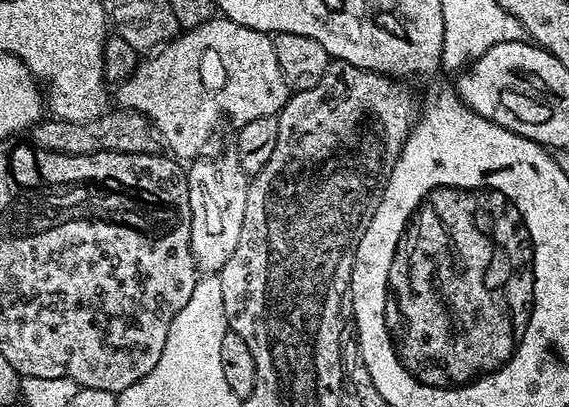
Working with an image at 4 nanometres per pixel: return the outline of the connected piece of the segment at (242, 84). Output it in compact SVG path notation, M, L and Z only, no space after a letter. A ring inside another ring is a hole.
M214 17L203 25L182 30L176 39L146 59L149 59L146 63L145 60L138 62L132 77L116 88L116 106L145 116L156 134L158 131L165 138L170 147L168 150L181 161L185 161L188 155L198 154L196 151L212 137L217 122L224 115L234 123L234 128L240 129L259 117L277 115L291 94L289 82L279 69L272 38L266 32L247 29L234 19Z

